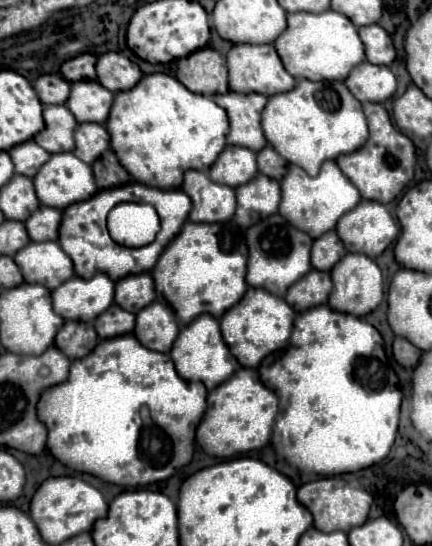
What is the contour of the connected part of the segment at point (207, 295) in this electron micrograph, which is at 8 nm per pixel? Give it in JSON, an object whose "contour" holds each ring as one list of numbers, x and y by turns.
{"contour":[[186,221,152,269,156,301,168,305,180,325,188,325,200,313,210,313,220,319,246,293,246,259,244,233,234,221,220,225]]}

